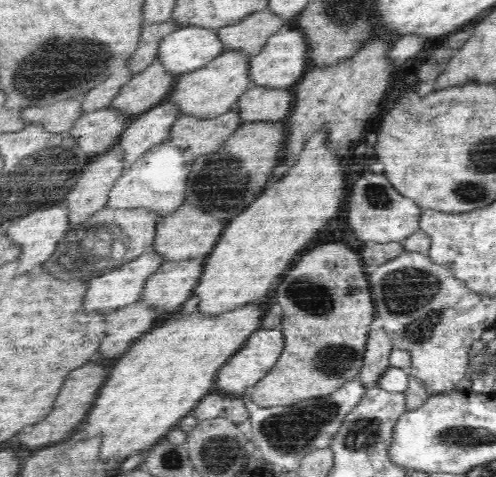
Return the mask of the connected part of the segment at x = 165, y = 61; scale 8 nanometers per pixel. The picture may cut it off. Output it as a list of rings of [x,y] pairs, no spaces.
[[[187,25],[161,40],[156,59],[169,73],[179,76],[204,67],[226,50],[215,29]]]

